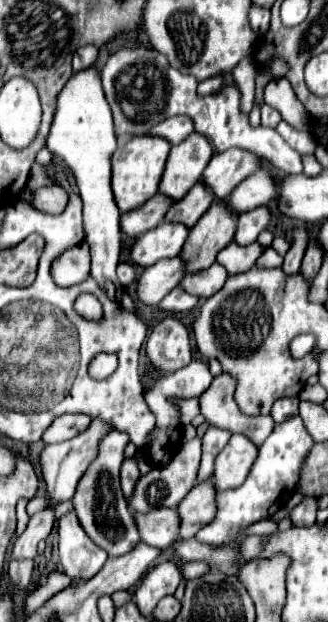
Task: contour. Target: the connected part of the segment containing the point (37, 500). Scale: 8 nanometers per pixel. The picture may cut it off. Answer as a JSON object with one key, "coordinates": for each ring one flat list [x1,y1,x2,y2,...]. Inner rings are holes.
{"coordinates":[[34,465,38,480,39,480,39,486,36,493,36,497,33,497,27,504,26,510,29,516,32,516,34,513,37,513,38,511,41,511,45,508,47,508,47,502,46,502,46,484,42,478,42,473,39,470,38,465]]}

